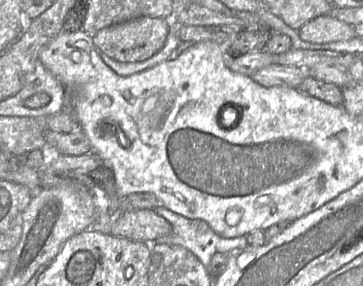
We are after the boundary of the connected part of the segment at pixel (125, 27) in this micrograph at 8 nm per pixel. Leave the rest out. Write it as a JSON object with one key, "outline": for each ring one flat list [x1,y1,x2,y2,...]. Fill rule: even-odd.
{"outline":[[139,17,99,30,92,41,96,49,123,63,142,62,159,52,168,37,165,19]]}

